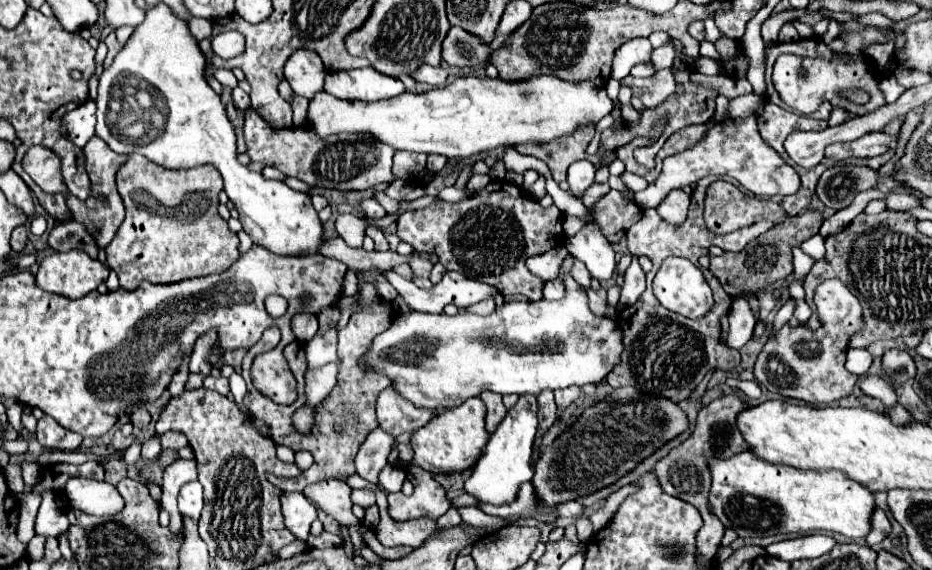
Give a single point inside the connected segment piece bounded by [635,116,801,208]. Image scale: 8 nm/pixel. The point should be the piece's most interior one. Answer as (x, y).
(734, 148)

